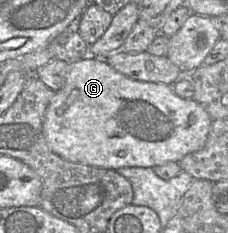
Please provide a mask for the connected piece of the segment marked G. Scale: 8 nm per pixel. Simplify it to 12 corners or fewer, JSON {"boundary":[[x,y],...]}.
{"boundary":[[103,58],[70,60],[51,151],[116,170],[201,150],[207,111]]}

